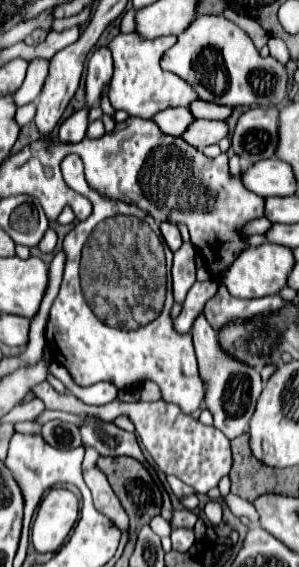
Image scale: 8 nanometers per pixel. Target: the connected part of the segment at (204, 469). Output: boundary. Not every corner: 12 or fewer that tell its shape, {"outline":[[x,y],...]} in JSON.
{"outline":[[48,382],[50,410],[112,422],[122,414],[157,468],[196,494],[232,466],[230,440],[174,404],[88,406]]}

